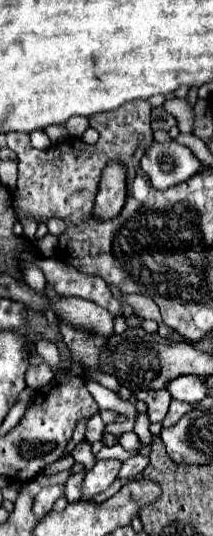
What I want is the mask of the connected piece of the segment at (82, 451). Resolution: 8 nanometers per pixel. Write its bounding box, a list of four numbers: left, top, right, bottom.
[71,441,95,469]

